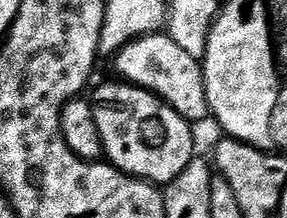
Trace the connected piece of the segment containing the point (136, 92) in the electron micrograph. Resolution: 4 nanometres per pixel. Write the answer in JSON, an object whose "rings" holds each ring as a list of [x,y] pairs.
{"rings":[[[115,80],[98,86],[96,94],[90,97],[92,114],[104,144],[104,157],[129,177],[151,181],[157,187],[170,184],[186,171],[186,163],[197,156],[193,126],[152,90]]]}

